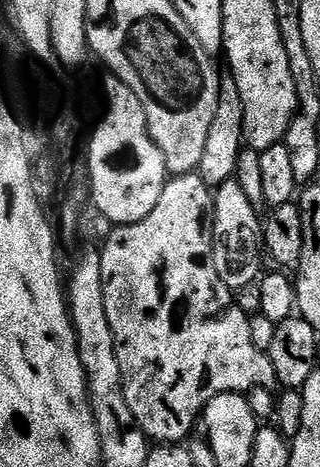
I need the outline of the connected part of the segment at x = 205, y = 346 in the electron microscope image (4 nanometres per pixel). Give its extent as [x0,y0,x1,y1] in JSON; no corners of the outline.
[100,173,278,446]

